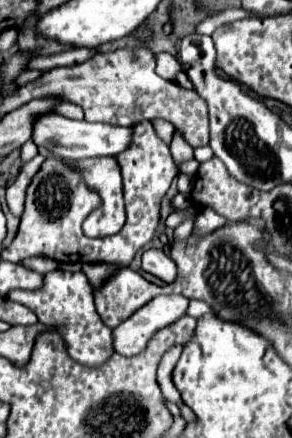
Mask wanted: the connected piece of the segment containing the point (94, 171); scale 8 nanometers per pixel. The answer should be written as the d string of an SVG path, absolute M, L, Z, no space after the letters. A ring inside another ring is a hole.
M103 157L103 159L81 159L73 163L77 171L83 175L85 183L99 191L101 205L91 212L82 224L82 229L87 237L107 237L118 233L126 220L125 203L123 199L123 183L119 175L119 165L115 157Z

